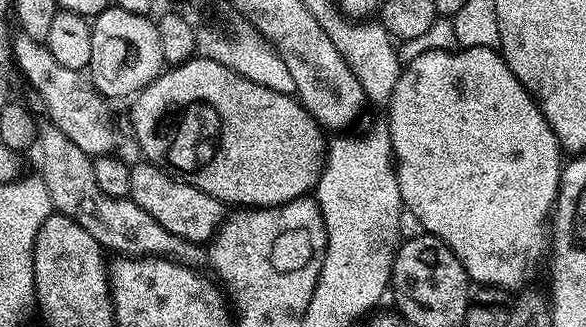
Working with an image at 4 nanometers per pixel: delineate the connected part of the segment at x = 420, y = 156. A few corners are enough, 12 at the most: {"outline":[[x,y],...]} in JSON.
{"outline":[[499,50],[422,53],[386,126],[473,284],[540,271],[560,139]]}

